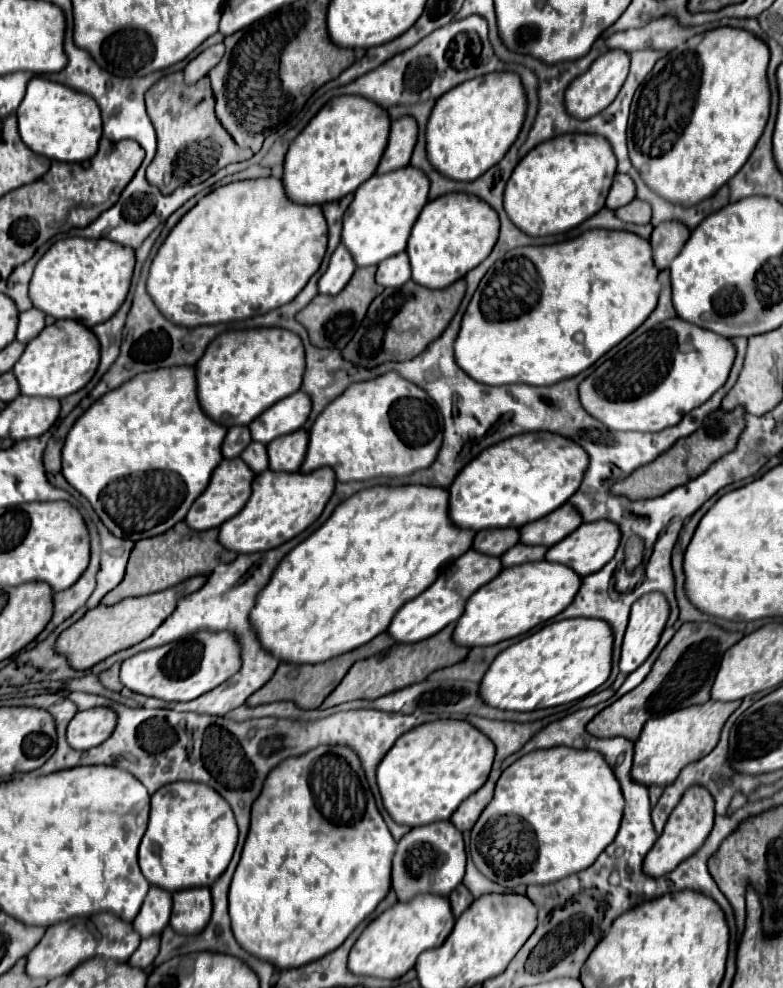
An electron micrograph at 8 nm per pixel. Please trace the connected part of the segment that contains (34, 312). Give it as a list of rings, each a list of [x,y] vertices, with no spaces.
[[[29,309],[19,313],[19,325],[17,325],[17,341],[19,343],[29,343],[33,337],[37,337],[41,333],[41,329],[45,327],[45,313],[39,309]]]

